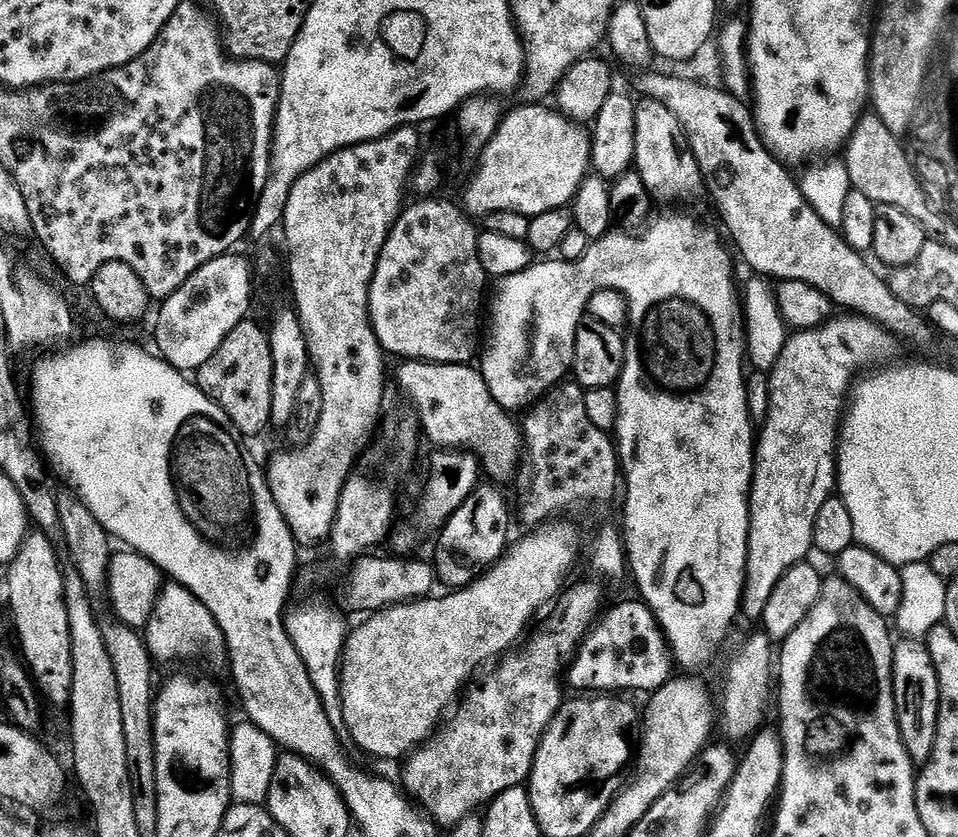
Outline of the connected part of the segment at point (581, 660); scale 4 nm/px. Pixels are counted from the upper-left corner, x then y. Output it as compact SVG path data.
M628 600L609 608L605 614L595 623L584 640L581 639L573 660L566 672L566 680L576 688L578 692L605 692L619 693L626 690L642 690L650 694L662 685L667 684L673 675L674 662L668 647L667 640L656 620L655 613L649 610L647 604L642 600Z

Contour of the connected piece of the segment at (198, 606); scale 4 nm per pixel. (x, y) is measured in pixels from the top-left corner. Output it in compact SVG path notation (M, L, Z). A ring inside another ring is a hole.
M168 582L161 587L160 595L151 608L146 620L146 643L153 661L159 660L188 660L200 651L209 652L212 656L223 657L224 635L210 610L190 594L182 585Z

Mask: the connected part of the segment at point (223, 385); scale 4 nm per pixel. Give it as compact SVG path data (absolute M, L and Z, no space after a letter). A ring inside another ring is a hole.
M245 318L230 334L226 342L214 350L214 354L194 374L194 383L212 399L230 418L233 429L241 437L256 436L272 424L272 383L274 382L274 358L272 344L268 340L265 325L255 324Z

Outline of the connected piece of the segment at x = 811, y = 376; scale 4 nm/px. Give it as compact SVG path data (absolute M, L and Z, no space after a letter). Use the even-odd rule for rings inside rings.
M857 314L833 315L825 324L820 324L816 328L802 328L793 331L782 346L782 354L778 362L772 367L768 377L770 382L770 410L767 420L763 421L762 427L758 432L758 443L756 445L756 469L752 472L752 492L748 496L748 557L746 558L746 572L744 574L744 598L742 601L742 612L746 617L763 617L766 610L766 602L770 602L770 594L774 594L774 586L782 582L782 578L789 568L796 564L805 563L809 559L808 551L813 551L814 545L814 518L818 518L818 510L822 510L822 500L828 500L838 488L838 443L842 431L842 413L850 400L850 389L857 379L856 371L863 364L868 364L871 360L876 360L888 348L889 329L875 320L869 320L866 316Z

